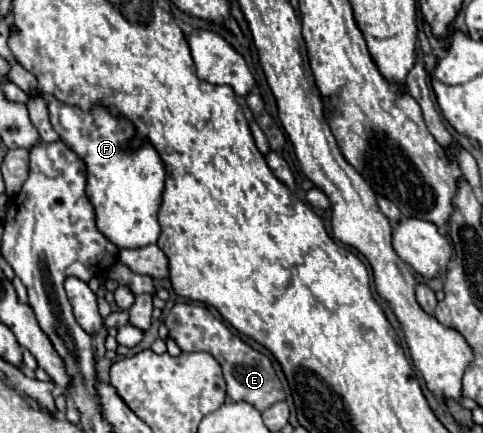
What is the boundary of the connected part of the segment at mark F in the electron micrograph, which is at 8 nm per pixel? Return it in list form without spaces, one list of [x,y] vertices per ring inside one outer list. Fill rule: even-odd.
[[[44,96],[50,100],[50,122],[54,130],[86,162],[86,194],[94,204],[98,230],[118,248],[144,248],[154,244],[160,236],[158,210],[166,178],[158,152],[150,144],[130,150],[128,142],[134,136],[134,126],[124,118],[112,116],[106,108],[96,106],[84,112],[58,102],[54,96]]]

